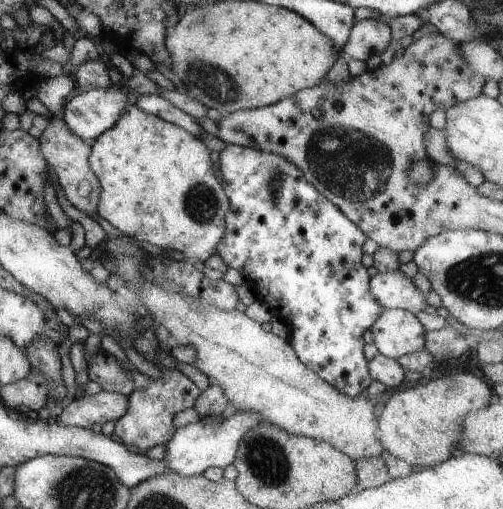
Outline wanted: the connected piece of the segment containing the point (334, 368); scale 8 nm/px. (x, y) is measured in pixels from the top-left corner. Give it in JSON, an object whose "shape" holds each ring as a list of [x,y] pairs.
{"shape":[[[226,144],[226,148],[220,154],[220,170],[224,183],[224,193],[227,195],[230,202],[229,210],[226,212],[224,221],[224,235],[216,246],[217,254],[222,257],[222,261],[226,263],[228,268],[234,268],[240,271],[244,279],[256,291],[257,297],[262,302],[266,303],[272,311],[272,315],[282,319],[288,329],[288,340],[293,350],[296,352],[298,359],[317,376],[331,383],[339,392],[347,396],[358,396],[364,389],[370,385],[373,378],[370,375],[368,362],[364,358],[363,347],[365,341],[362,335],[374,325],[374,322],[388,309],[382,307],[377,299],[373,297],[369,291],[369,283],[371,280],[367,268],[362,264],[362,245],[366,241],[364,232],[355,224],[352,223],[348,216],[345,216],[338,207],[336,207],[323,195],[316,191],[316,188],[306,181],[304,174],[294,163],[288,161],[285,157],[268,153],[260,150],[244,149],[244,147],[236,147],[236,145]]]}

